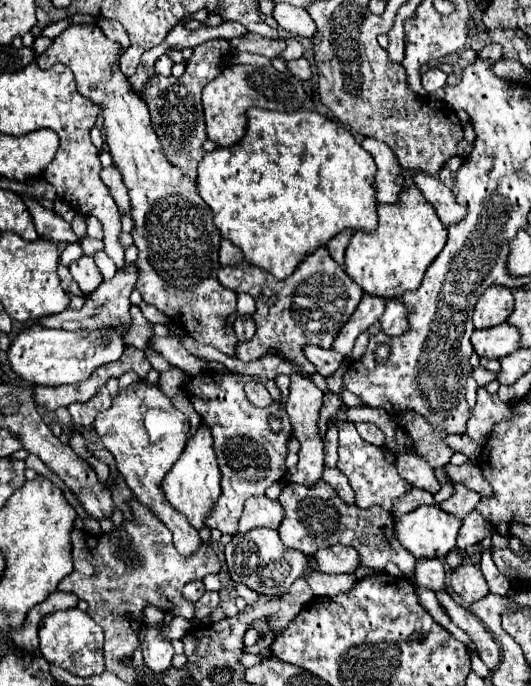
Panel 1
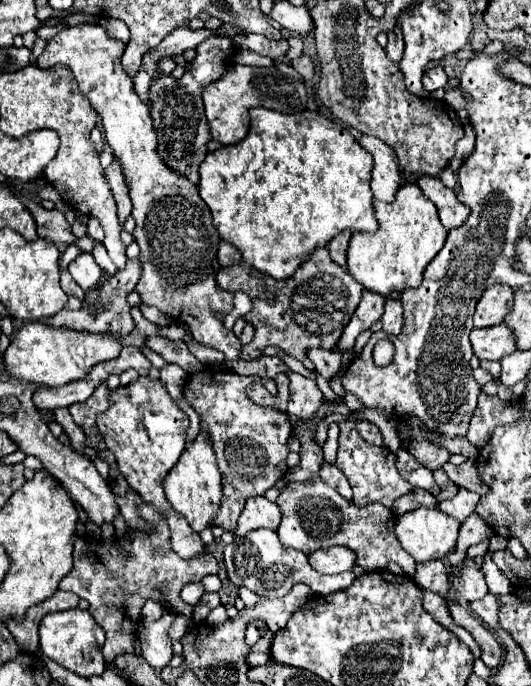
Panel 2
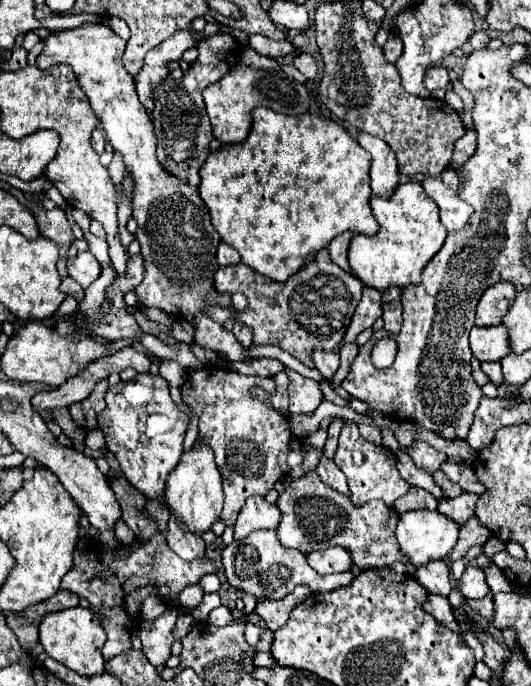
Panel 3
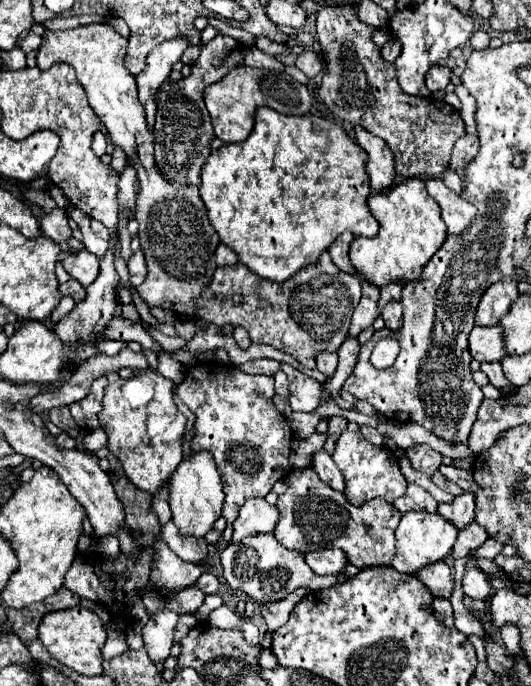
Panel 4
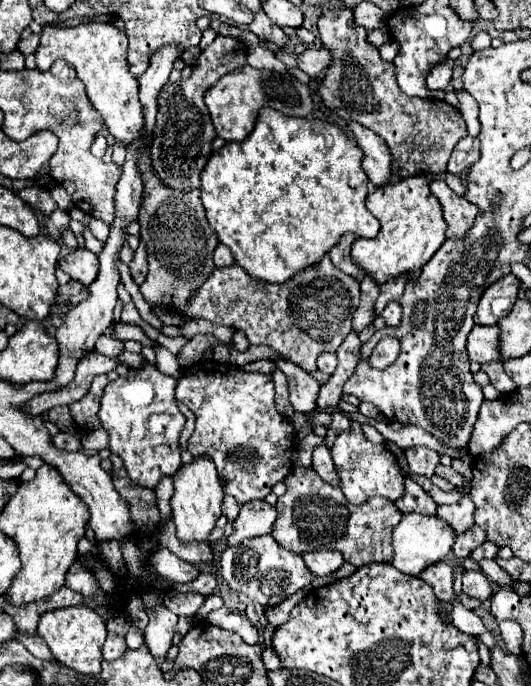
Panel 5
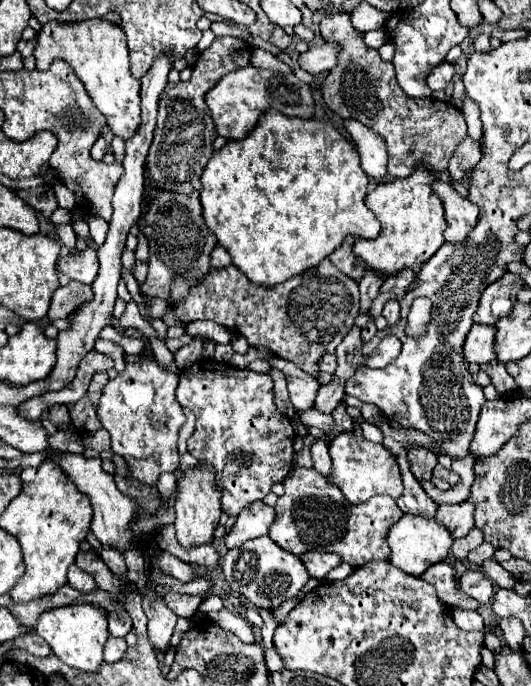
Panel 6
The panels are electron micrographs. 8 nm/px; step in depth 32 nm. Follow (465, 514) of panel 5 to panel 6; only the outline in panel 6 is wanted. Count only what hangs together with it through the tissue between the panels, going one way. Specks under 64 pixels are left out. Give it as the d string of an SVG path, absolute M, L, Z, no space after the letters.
M472 502L444 504L438 506L436 520L452 534L452 538L462 538L474 528L474 508Z

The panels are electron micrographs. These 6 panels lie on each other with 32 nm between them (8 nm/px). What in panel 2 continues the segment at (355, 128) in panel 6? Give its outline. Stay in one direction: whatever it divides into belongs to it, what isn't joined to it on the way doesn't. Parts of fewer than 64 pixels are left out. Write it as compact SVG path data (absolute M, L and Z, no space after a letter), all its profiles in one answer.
M362 134L360 144L372 154L374 168L372 168L372 192L376 200L394 200L394 194L400 186L400 168L396 154L388 144L382 140L376 140L374 136Z

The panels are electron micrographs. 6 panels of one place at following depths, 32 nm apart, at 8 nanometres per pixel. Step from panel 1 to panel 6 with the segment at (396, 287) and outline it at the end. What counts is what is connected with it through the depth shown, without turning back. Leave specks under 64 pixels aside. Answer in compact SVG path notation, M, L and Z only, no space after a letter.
M426 162L416 164L410 176L396 178L392 182L378 182L366 194L366 206L378 216L382 222L382 232L374 240L356 240L354 252L360 256L368 268L390 274L400 272L404 266L414 272L420 270L420 264L428 260L442 244L444 244L444 206L436 192L432 192L432 184L438 180L438 174Z

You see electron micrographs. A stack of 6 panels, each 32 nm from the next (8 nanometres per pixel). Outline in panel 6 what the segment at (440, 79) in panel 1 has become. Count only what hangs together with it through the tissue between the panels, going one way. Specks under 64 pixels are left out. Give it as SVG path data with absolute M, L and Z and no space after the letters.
M440 62L438 66L432 68L432 72L428 74L428 86L432 90L446 90L446 86L450 84L454 76L454 64L450 62Z

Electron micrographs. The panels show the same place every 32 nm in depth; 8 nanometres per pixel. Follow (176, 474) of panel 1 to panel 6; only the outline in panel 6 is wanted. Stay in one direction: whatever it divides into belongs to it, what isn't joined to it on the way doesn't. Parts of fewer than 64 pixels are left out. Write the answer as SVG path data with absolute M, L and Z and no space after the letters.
M198 464L196 470L184 472L184 478L178 482L178 498L176 498L176 538L182 548L194 548L202 544L210 544L214 540L214 530L220 520L220 492L216 484L212 484L212 468L204 468Z

